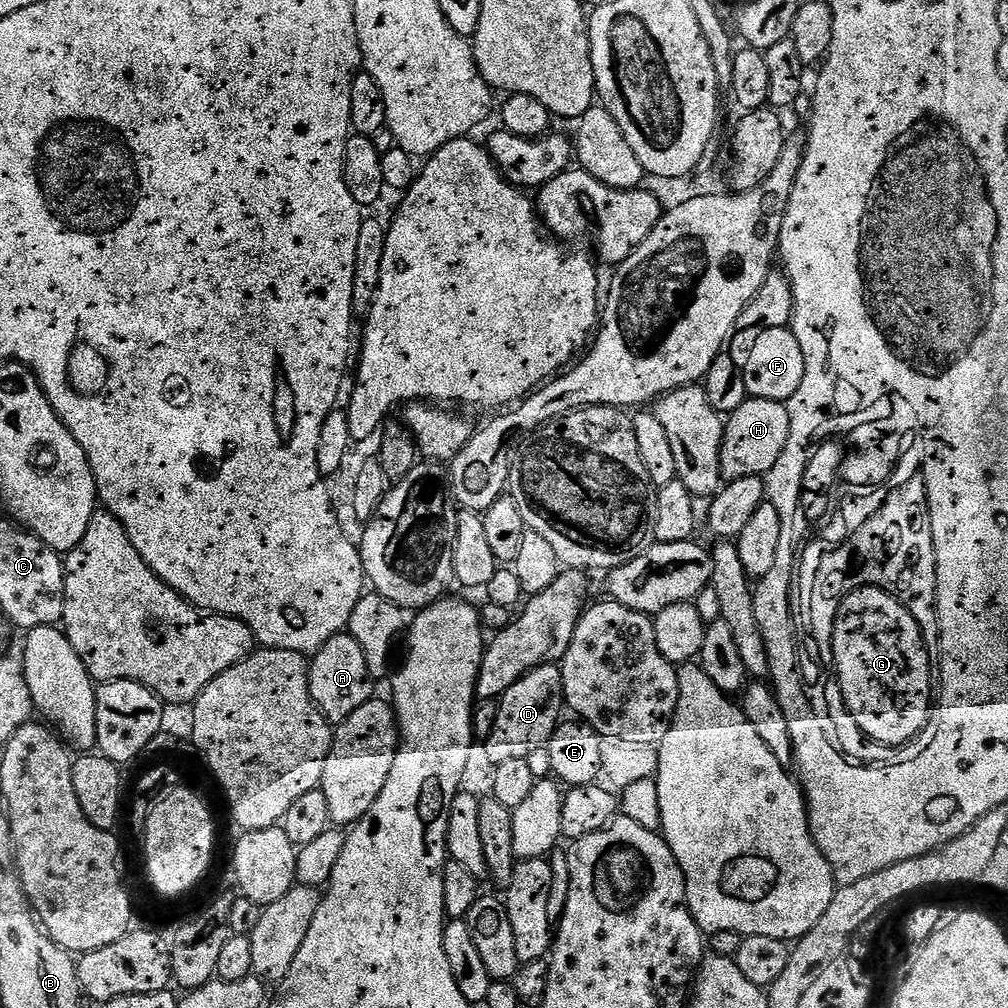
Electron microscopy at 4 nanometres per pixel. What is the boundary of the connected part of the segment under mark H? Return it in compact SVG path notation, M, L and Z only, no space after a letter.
M753 396L745 399L738 410L734 410L727 417L724 425L724 437L722 438L722 450L720 451L720 474L725 481L738 478L750 478L751 476L763 477L782 458L782 450L790 438L790 414L787 403L779 400L767 400Z

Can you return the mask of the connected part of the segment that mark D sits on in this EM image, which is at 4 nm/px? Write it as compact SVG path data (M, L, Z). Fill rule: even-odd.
M544 664L528 672L510 690L506 690L496 705L494 730L482 747L493 766L511 762L513 758L527 760L534 750L548 747L548 739L554 734L556 725L561 723L560 708L565 707L562 674L556 664Z

